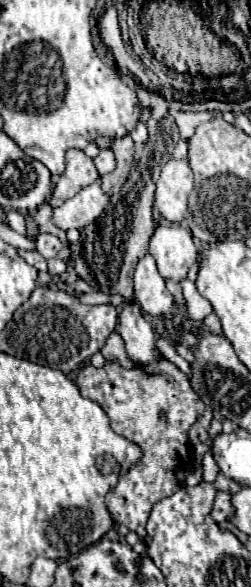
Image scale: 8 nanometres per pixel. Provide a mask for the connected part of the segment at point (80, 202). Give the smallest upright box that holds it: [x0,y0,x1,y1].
[52,181,108,231]

